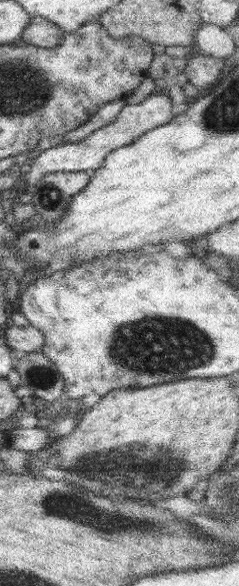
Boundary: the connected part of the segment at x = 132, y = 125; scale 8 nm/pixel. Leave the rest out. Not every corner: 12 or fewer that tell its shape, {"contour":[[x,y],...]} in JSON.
{"contour":[[158,90],[126,104],[82,141],[50,147],[31,161],[24,187],[47,173],[95,170],[111,151],[173,117]]}

